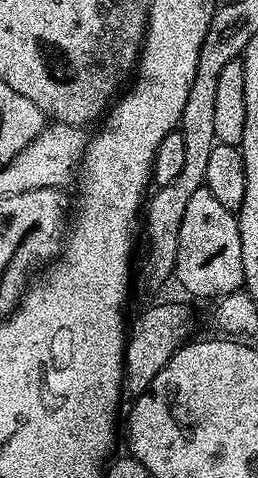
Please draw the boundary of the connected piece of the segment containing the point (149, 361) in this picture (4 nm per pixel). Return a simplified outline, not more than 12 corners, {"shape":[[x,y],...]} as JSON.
{"shape":[[155,304],[132,323],[125,392],[138,398],[188,343],[191,312]]}

